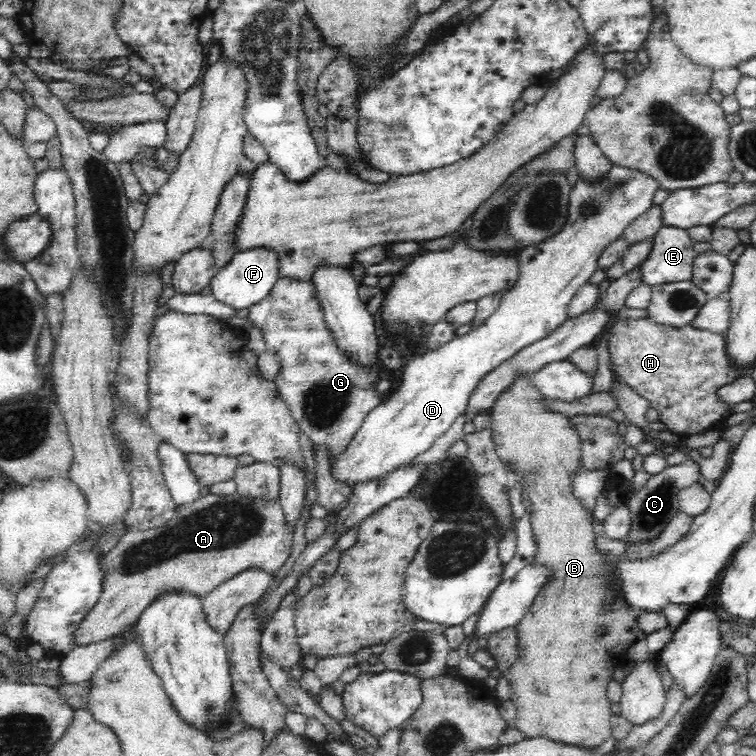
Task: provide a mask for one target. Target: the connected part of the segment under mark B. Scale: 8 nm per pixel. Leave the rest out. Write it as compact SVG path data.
M524 371L518 373L488 410L488 427L498 458L504 468L511 468L516 476L523 477L521 496L529 504L530 529L536 541L532 565L545 566L552 575L515 626L519 658L507 675L511 686L509 700L516 710L514 726L522 731L524 738L543 736L559 743L594 749L611 737L612 703L607 695L607 685L613 680L616 665L624 664L626 650L638 641L641 630L631 605L619 593L618 579L610 579L617 559L611 560L609 554L598 548L593 511L574 497L572 480L584 469L582 439L570 423L570 417L548 411L548 405L544 403L547 398L531 382L532 375Z

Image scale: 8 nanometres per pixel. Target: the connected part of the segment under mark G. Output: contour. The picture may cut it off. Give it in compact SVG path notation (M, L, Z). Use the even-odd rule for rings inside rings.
M280 278L262 300L250 305L246 311L251 329L262 333L265 350L278 359L278 372L272 380L277 385L278 396L285 401L302 433L313 443L328 445L331 464L345 450L345 444L350 442L368 413L382 404L382 393L376 387L376 382L380 380L381 362L364 367L358 359L352 359L338 347L327 327L322 305L318 303L318 295L314 294L314 283L311 281Z

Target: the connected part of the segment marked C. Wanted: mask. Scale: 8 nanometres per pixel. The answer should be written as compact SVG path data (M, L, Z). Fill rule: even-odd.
M688 457L684 462L664 468L660 474L650 476L645 484L637 490L627 505L630 507L630 515L632 515L632 529L629 536L624 540L628 544L636 544L636 542L646 542L656 538L662 530L665 530L668 521L680 511L678 502L678 493L692 484L696 484L700 480L700 463L694 461L692 457Z

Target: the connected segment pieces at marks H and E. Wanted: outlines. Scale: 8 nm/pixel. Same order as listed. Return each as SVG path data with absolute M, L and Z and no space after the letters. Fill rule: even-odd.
M650 317L617 319L610 324L607 331L608 349L612 378L617 384L623 384L633 390L638 396L650 401L650 406L659 412L659 420L666 425L668 431L678 433L683 437L710 431L720 422L730 416L726 409L730 404L716 397L716 390L724 384L734 382L749 371L744 368L733 368L725 351L726 333L714 334L706 330L696 330L692 326L663 326Z
M663 225L642 264L642 282L652 286L692 280L696 258L694 243L686 229Z

